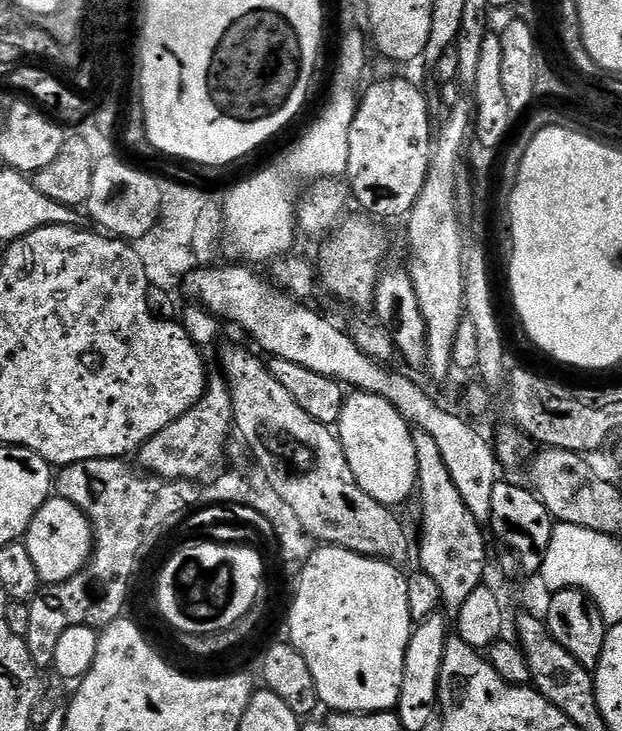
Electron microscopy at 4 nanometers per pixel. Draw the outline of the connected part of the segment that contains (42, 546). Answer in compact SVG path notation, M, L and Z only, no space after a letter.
M56 494L40 507L38 514L34 514L22 542L26 550L30 550L30 558L34 561L34 568L38 570L41 581L48 586L61 584L74 578L74 574L78 574L92 559L92 523L83 510L74 506L74 502L63 500Z

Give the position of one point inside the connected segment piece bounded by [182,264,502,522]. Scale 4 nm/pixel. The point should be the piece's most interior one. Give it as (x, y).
(282, 324)

